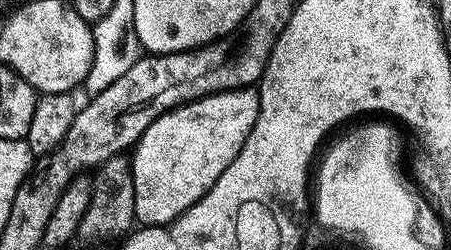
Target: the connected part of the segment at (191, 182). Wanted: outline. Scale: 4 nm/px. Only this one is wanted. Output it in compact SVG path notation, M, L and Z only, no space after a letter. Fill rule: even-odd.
M241 89L239 91L219 91L217 95L206 95L199 99L185 101L170 111L164 112L150 124L142 133L142 137L136 143L134 150L130 155L130 182L132 185L132 204L136 210L135 222L145 227L163 227L169 223L173 223L178 216L182 215L186 209L194 206L206 192L211 189L218 181L218 177L222 177L222 173L226 169L226 165L230 165L230 161L234 161L234 157L238 157L238 153L242 149L242 145L246 141L246 137L250 133L250 129L254 125L254 121L260 112L260 97L255 90Z

